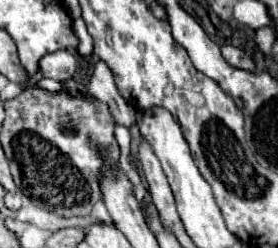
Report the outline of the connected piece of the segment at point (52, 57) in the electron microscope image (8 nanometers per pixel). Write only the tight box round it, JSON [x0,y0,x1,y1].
[39,51,77,81]

